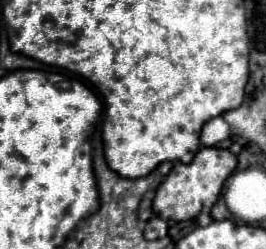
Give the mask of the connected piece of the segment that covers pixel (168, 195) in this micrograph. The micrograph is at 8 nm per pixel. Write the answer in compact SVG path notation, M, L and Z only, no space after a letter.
M202 147L198 155L194 155L192 163L176 163L172 171L166 175L166 179L160 183L152 205L154 213L160 219L172 221L194 219L202 211L202 207L212 207L218 201L222 185L234 169L236 169L236 155L232 155L228 149Z

